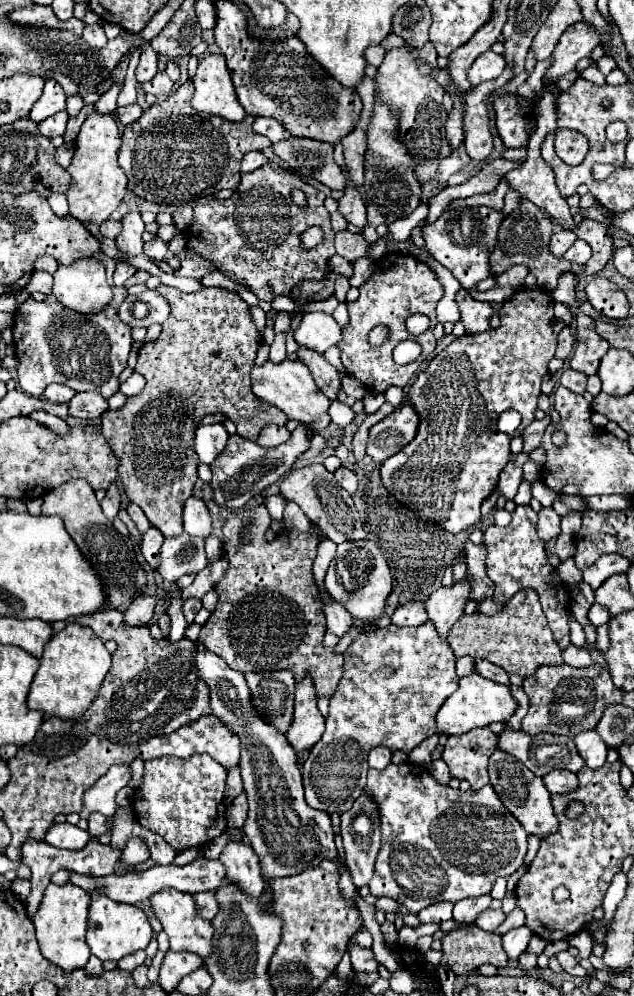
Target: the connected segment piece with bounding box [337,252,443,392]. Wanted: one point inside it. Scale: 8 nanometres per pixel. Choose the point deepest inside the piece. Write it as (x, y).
(400, 285)

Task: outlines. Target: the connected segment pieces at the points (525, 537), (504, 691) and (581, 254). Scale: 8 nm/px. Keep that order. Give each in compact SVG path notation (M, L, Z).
M525 504L517 506L513 510L513 520L509 526L489 526L485 530L483 542L487 544L489 556L487 556L487 576L495 582L495 594L493 600L497 604L507 602L517 590L523 588L533 588L539 594L543 612L549 620L549 628L559 642L561 650L569 646L569 626L567 626L567 616L569 616L569 594L559 576L555 574L553 566L549 564L545 542L537 536L537 512Z
M477 674L463 676L459 680L459 688L449 696L449 700L445 700L445 704L437 712L437 730L447 736L463 734L473 728L483 728L491 722L507 722L515 710L517 710L517 702L511 696L509 686L497 684L493 680L485 680L483 676Z
M577 240L577 242L573 244L573 248L569 248L569 250L565 252L563 258L569 260L569 262L585 264L585 262L591 258L591 248L589 248L589 244L585 244L583 240Z

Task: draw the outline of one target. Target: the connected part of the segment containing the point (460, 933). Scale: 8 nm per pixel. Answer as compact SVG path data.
M475 924L461 926L455 932L445 934L441 938L441 944L441 952L455 974L473 972L481 964L493 964L501 968L509 960L501 948L501 936L495 932L485 932Z

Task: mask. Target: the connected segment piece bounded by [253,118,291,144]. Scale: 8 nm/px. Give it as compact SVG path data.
M255 118L255 124L253 124L253 130L267 136L273 144L275 142L281 142L281 140L287 140L291 134L285 132L285 128L273 120L273 118Z

